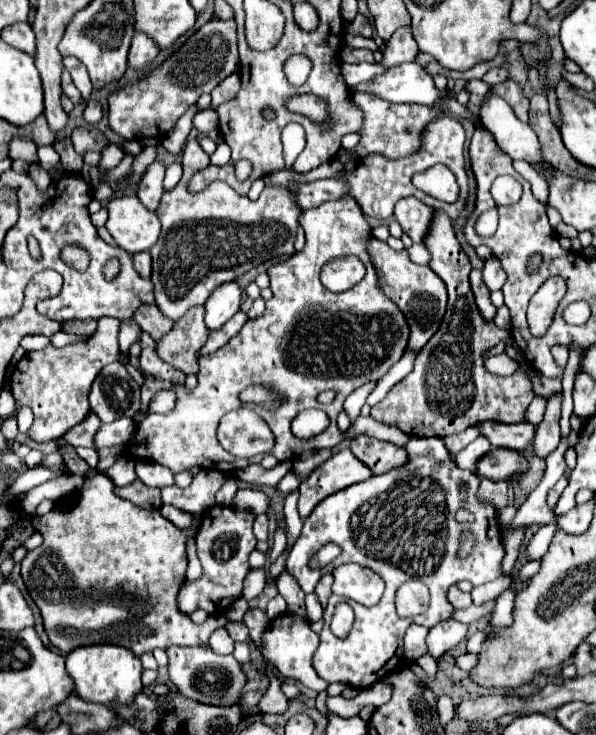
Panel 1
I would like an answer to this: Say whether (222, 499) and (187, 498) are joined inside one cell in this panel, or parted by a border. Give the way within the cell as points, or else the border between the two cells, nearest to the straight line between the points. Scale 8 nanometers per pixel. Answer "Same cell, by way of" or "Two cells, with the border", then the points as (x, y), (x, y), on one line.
Two cells, with the border (216, 504), (217, 491), (219, 491), (219, 489), (223, 487), (223, 485), (229, 480), (229, 478), (233, 474)

